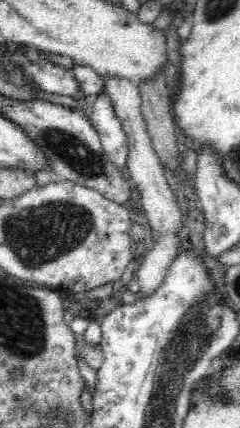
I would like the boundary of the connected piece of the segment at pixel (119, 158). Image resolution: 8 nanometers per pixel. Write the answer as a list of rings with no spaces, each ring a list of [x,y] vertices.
[[[101,84],[98,94],[97,101],[90,108],[89,119],[93,120],[91,123],[97,130],[104,154],[119,170],[125,171],[129,157],[126,133],[123,131],[120,120],[116,117],[111,98],[106,93],[103,84]]]

